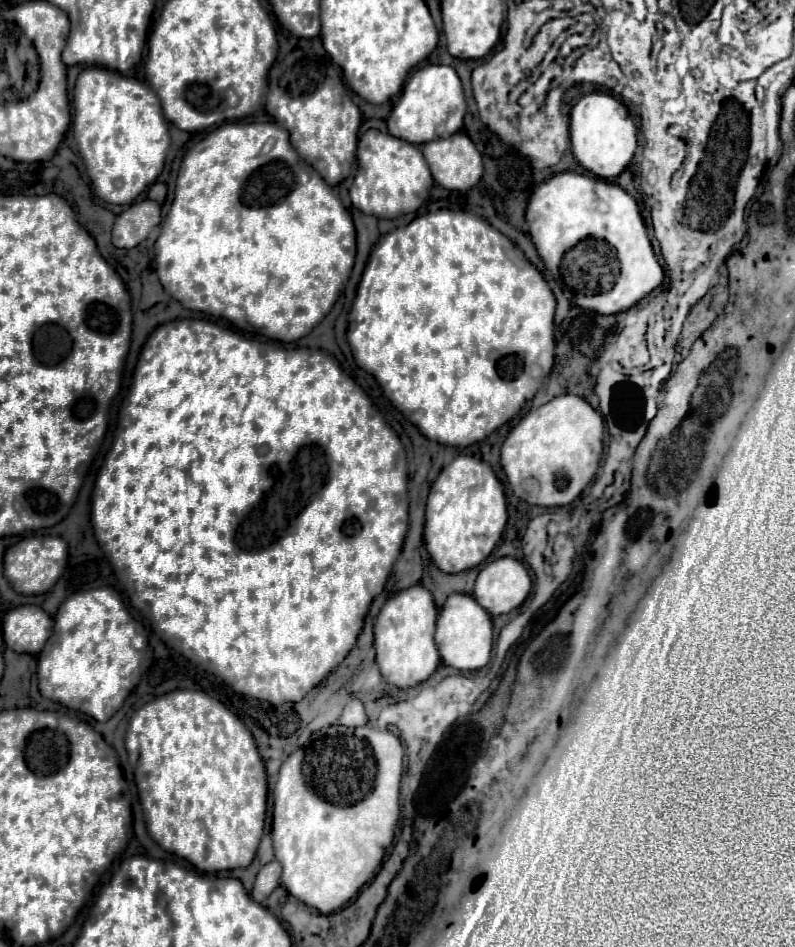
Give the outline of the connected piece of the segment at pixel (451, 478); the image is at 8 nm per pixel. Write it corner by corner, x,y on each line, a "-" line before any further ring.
459,455
433,481
425,507
425,547
443,573
461,573
489,557
503,535
507,503
501,483
481,459

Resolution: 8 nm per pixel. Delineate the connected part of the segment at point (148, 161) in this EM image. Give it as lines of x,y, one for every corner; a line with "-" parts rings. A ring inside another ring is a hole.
87,67
77,77
73,107
73,137
95,195
113,205
133,203
147,185
155,183
169,149
169,129
159,107
159,97
145,78
125,78
116,71

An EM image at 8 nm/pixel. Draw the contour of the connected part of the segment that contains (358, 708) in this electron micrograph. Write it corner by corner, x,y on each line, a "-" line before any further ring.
351,699
351,701
345,705
339,723
345,725
345,727
359,727
359,725
365,725
365,723
367,723
367,715
365,715
363,703
361,703
359,699

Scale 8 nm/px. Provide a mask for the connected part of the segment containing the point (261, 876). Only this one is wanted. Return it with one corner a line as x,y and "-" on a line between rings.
271,861
267,865
263,865
257,873
257,879
255,879
255,885
253,885
253,891
251,891
251,897
257,901
257,903
265,903
267,897
275,891
275,887
279,885
279,877
281,877
281,867
279,867
279,861

